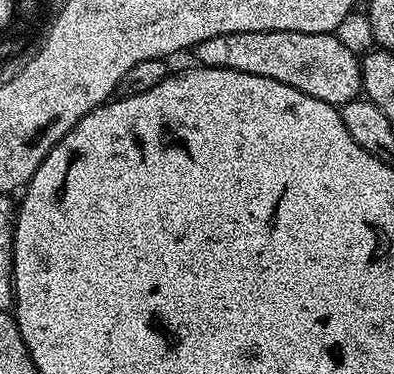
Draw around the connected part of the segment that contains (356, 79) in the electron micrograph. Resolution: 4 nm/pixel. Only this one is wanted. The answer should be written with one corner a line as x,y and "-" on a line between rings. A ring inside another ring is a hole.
244,31
216,35
212,39
204,39
204,43
195,45
192,56
199,61
199,66
210,71
229,71
260,75
268,79
276,79
288,87
296,87
296,91
304,91
304,95
312,95
312,99
320,99
335,107
346,105
363,96
362,63
359,54
354,54
334,33
297,33
296,31

